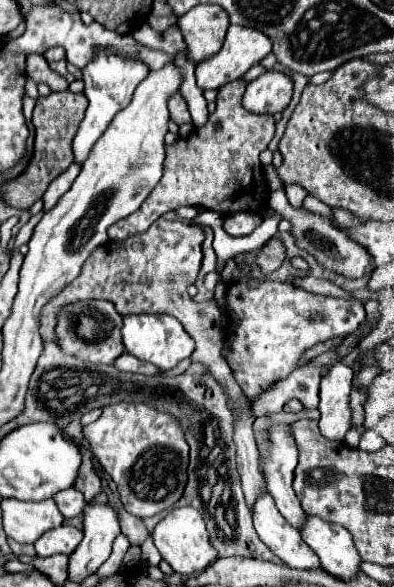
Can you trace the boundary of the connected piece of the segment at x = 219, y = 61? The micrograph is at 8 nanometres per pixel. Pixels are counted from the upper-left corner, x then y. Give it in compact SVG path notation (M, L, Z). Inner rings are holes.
M229 26L227 30L227 38L221 46L219 52L215 52L213 56L205 58L203 62L199 62L195 66L195 76L197 76L197 86L201 90L211 90L211 88L221 88L227 82L233 82L237 78L241 78L253 64L257 64L259 60L263 60L267 54L271 52L271 40L255 30L255 28L245 28L245 26Z

